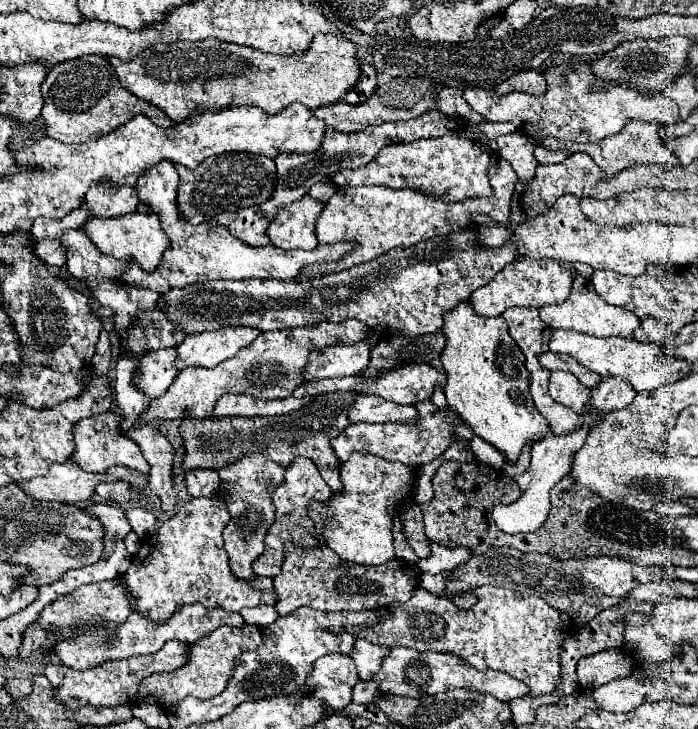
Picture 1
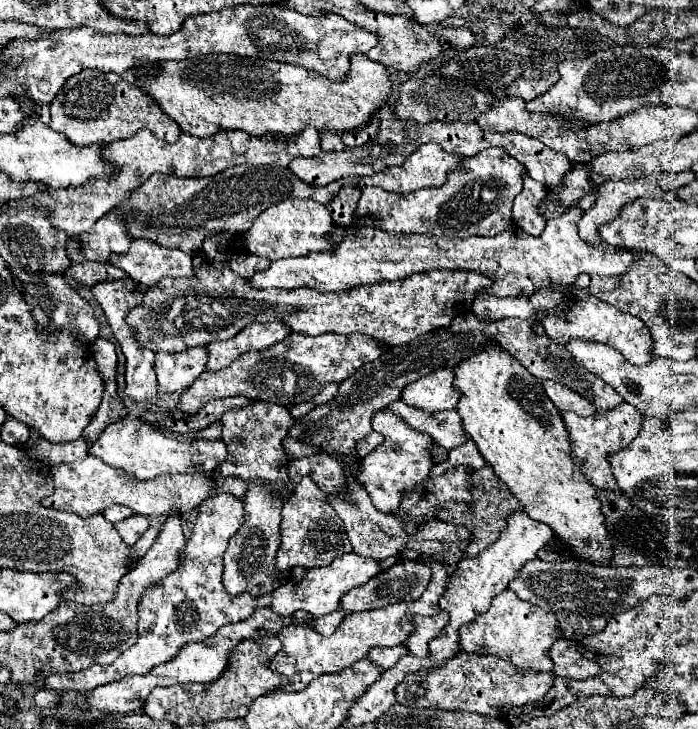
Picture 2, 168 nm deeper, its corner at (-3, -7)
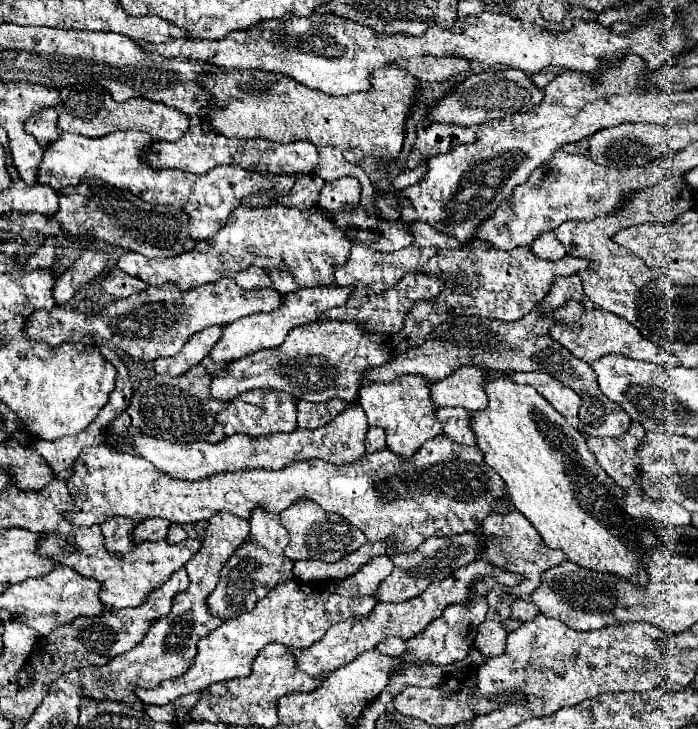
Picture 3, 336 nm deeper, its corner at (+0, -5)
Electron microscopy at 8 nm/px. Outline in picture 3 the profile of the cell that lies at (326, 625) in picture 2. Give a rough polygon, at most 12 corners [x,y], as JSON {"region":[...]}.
{"region":[[393,563],[337,581],[285,581],[199,641],[193,669],[161,689],[167,705],[249,677],[269,643],[305,649],[377,605]]}

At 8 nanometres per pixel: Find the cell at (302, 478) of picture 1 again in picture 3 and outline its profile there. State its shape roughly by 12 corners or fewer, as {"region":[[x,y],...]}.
{"region":[[313,501],[281,513],[293,561],[335,563],[367,543]]}

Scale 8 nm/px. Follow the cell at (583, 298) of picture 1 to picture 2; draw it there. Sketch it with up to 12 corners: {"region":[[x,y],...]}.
{"region":[[590,293],[544,317],[556,343],[572,337],[614,347],[634,365],[652,359],[638,317]]}

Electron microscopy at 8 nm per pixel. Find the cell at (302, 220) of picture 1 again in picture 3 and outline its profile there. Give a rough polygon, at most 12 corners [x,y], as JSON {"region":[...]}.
{"region":[[239,205],[213,239],[119,269],[181,291],[255,265],[335,285],[351,241],[319,207]]}

